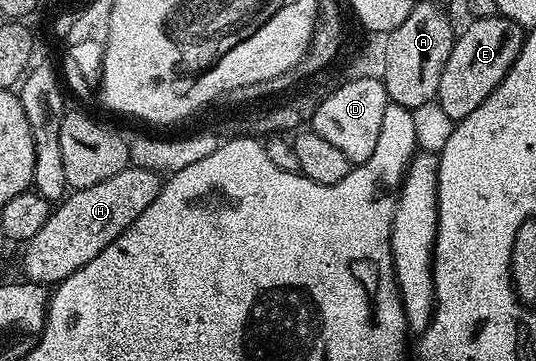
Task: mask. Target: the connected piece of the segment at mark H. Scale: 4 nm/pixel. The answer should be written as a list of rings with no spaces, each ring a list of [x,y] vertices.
[[[129,167],[118,171],[118,175],[110,175],[110,179],[102,179],[102,183],[94,183],[94,187],[86,187],[69,192],[64,200],[53,208],[52,214],[42,223],[38,235],[34,235],[23,246],[24,273],[29,282],[55,287],[66,280],[74,271],[84,269],[98,251],[110,247],[118,235],[160,193],[161,174],[149,169]]]

